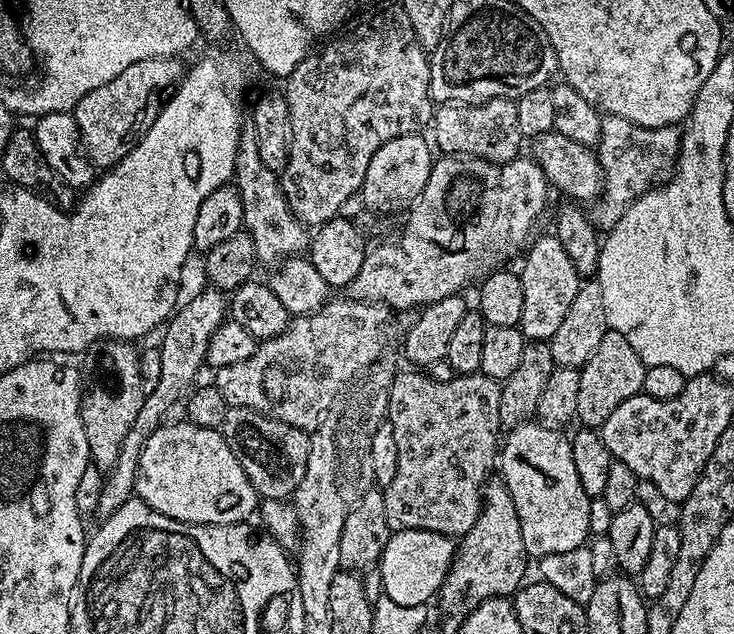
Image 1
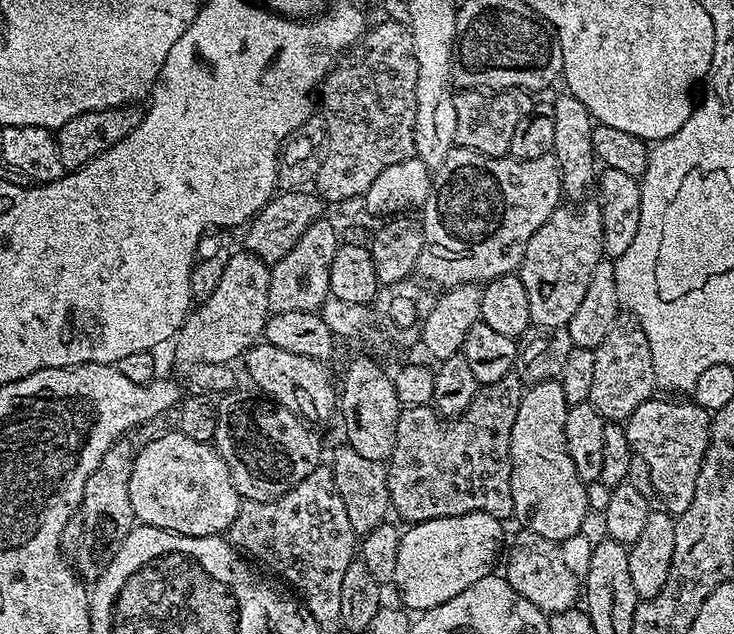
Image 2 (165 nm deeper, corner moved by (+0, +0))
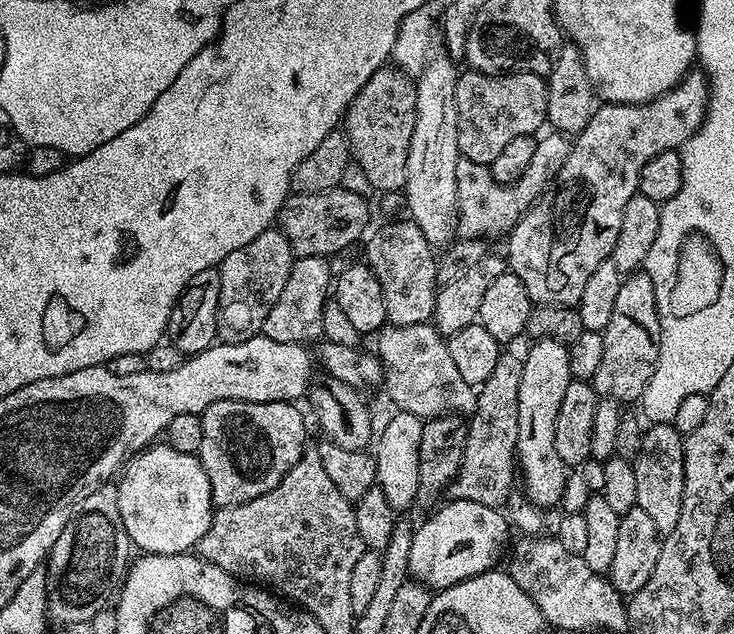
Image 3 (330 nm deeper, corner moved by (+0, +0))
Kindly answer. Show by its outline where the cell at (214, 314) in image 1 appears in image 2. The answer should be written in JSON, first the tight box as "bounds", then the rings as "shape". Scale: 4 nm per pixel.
{"bounds":[174,250,270,366],"shape":[[[247,250],[233,251],[222,279],[210,298],[199,301],[189,311],[174,337],[176,360],[184,366],[218,362],[232,364],[263,337],[270,315],[270,268]]]}

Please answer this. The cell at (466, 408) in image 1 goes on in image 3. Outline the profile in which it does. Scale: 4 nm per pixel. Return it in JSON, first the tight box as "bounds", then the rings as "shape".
{"bounds":[447,350,523,509],"shape":[[[508,350],[501,351],[494,374],[479,389],[476,406],[467,421],[468,437],[464,457],[456,479],[448,485],[447,495],[453,500],[478,502],[483,506],[503,509],[512,492],[518,460],[518,385],[522,382],[523,359]]]}

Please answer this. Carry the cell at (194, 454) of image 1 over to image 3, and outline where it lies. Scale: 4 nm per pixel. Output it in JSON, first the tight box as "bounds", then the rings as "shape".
{"bounds":[116,446,214,556],"shape":[[[149,446],[143,452],[135,453],[123,465],[122,475],[116,484],[118,510],[122,514],[122,526],[126,526],[126,534],[141,553],[169,556],[195,549],[202,534],[210,530],[214,505],[210,494],[210,478],[206,478],[206,470],[200,465],[199,455],[182,454],[167,446],[156,447]]]}

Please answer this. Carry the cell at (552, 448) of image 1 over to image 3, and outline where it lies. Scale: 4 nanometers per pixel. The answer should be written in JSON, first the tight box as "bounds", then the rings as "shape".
{"bounds":[518,340,573,510],"shape":[[[538,340],[531,345],[528,356],[523,357],[522,382],[518,385],[518,457],[519,475],[524,475],[527,503],[541,510],[556,508],[562,498],[566,465],[558,458],[554,446],[554,422],[558,422],[558,409],[566,395],[566,386],[573,380],[570,374],[568,345],[557,340]]]}

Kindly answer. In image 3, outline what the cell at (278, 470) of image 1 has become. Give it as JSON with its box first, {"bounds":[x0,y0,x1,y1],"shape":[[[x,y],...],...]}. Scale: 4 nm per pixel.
{"bounds":[200,400,304,508],"shape":[[[223,400],[214,402],[200,416],[202,446],[200,465],[210,478],[210,494],[216,508],[229,508],[250,502],[278,486],[282,478],[302,458],[304,416],[295,403],[242,402]]]}

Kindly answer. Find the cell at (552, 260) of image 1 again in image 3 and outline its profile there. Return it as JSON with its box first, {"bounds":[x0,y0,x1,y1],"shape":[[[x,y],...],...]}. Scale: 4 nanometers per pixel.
{"bounds":[506,70,708,308],"shape":[[[689,70],[669,92],[663,92],[644,104],[604,102],[597,107],[587,126],[571,141],[570,154],[554,181],[557,192],[549,191],[541,196],[521,215],[520,221],[506,237],[507,267],[522,278],[522,286],[526,286],[526,294],[530,294],[533,305],[553,304],[563,308],[579,305],[582,289],[586,287],[590,274],[611,257],[614,242],[618,242],[622,214],[626,210],[626,202],[638,194],[642,166],[658,154],[680,149],[700,129],[707,109],[708,78],[700,70]]]}

